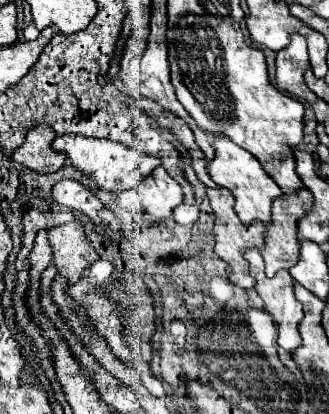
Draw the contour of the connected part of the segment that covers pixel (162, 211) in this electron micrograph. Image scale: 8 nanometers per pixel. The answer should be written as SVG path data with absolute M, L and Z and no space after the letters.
M161 168L161 174L157 176L157 190L147 186L145 182L143 182L143 186L145 186L143 208L145 208L145 212L155 214L159 220L169 218L173 206L181 204L181 200L183 200L183 192L181 192L179 184L173 182L169 178L169 174L163 172L163 168Z

